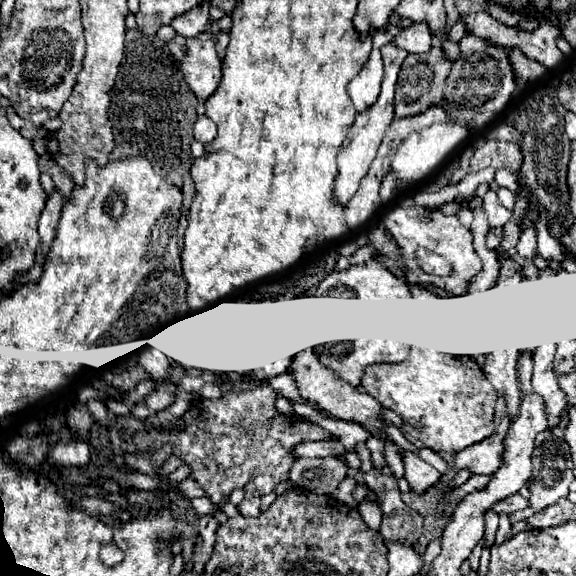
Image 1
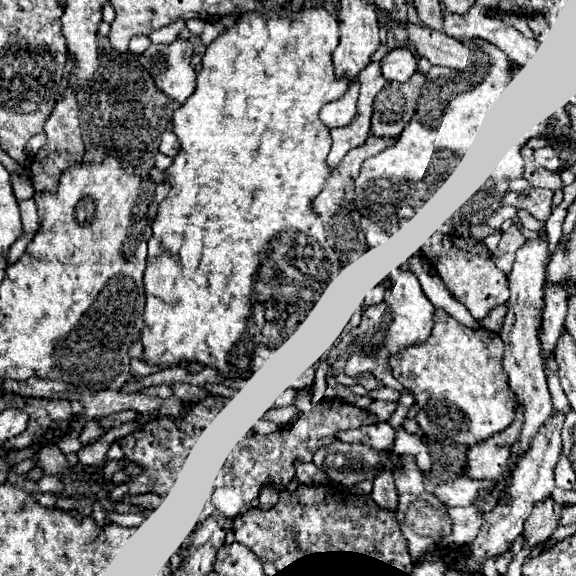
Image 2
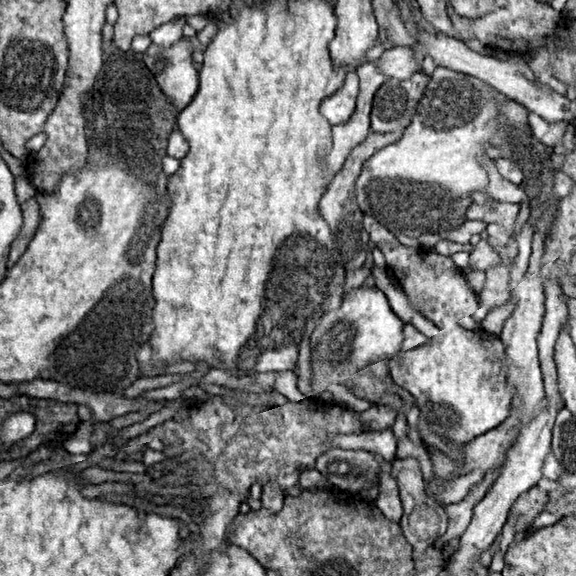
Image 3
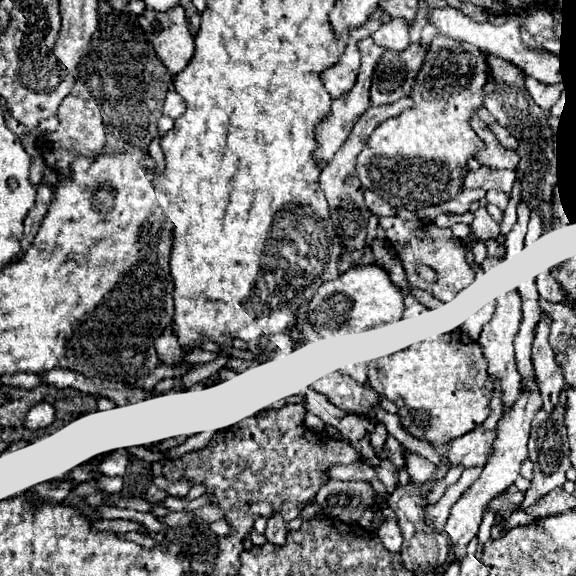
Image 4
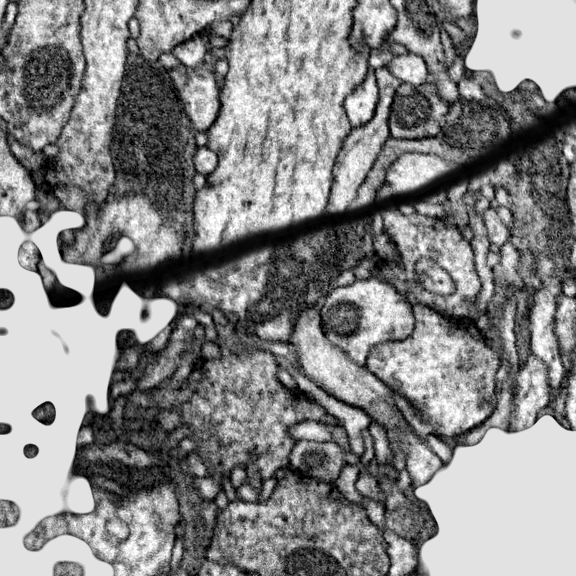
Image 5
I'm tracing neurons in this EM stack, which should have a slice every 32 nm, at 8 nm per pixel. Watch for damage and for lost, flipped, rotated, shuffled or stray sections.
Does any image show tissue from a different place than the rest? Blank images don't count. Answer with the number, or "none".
none

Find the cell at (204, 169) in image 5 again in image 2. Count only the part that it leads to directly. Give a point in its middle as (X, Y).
(169, 146)

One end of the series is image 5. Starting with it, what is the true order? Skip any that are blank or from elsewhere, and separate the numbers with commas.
5, 1, 4, 3, 2

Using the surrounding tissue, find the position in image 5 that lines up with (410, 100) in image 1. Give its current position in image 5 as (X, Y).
(406, 125)

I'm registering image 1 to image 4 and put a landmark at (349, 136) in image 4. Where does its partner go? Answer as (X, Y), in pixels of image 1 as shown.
(374, 159)

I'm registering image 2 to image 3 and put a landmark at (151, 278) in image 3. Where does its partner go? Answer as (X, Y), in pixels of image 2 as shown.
(143, 274)

